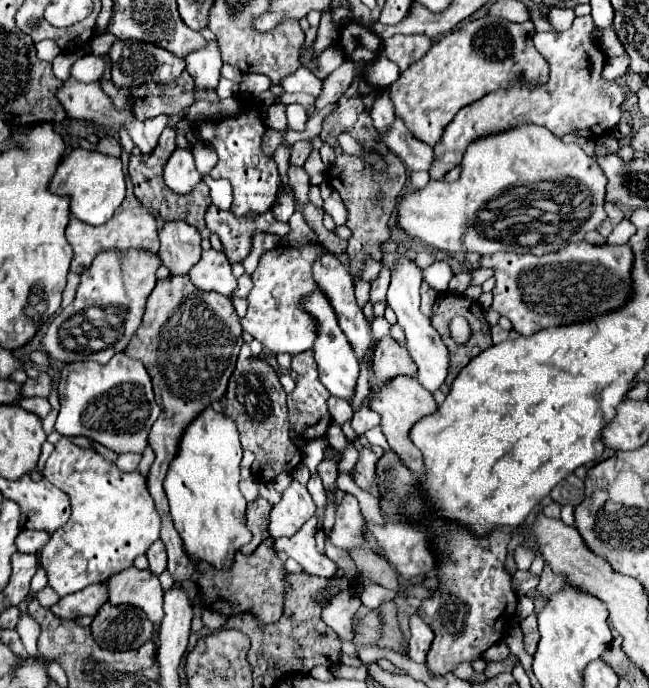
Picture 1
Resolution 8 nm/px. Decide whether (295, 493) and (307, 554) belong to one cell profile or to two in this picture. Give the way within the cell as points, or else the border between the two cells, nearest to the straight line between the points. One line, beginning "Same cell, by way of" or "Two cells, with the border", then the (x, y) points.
Two cells, with the border (273, 539), (291, 538), (303, 528), (303, 525), (310, 518), (318, 514)

